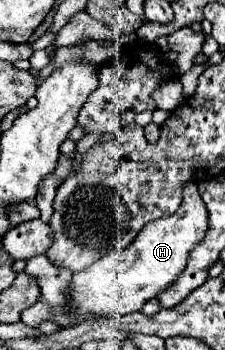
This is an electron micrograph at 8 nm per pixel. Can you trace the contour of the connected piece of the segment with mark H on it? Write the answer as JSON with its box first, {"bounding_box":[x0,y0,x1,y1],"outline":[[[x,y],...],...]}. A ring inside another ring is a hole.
{"bounding_box":[21,181,207,329],"outline":[[[191,181],[183,187],[183,203],[171,217],[155,219],[143,227],[143,231],[133,239],[129,247],[123,251],[111,251],[103,255],[103,259],[95,261],[91,267],[73,273],[71,279],[71,303],[75,303],[75,317],[73,315],[59,315],[49,303],[37,301],[29,309],[23,311],[21,321],[25,325],[39,325],[43,321],[53,321],[61,329],[73,327],[83,321],[83,317],[111,317],[111,315],[129,315],[143,307],[145,301],[157,297],[165,291],[177,275],[185,269],[189,251],[205,237],[207,233],[207,207],[197,191],[197,183]]]}

